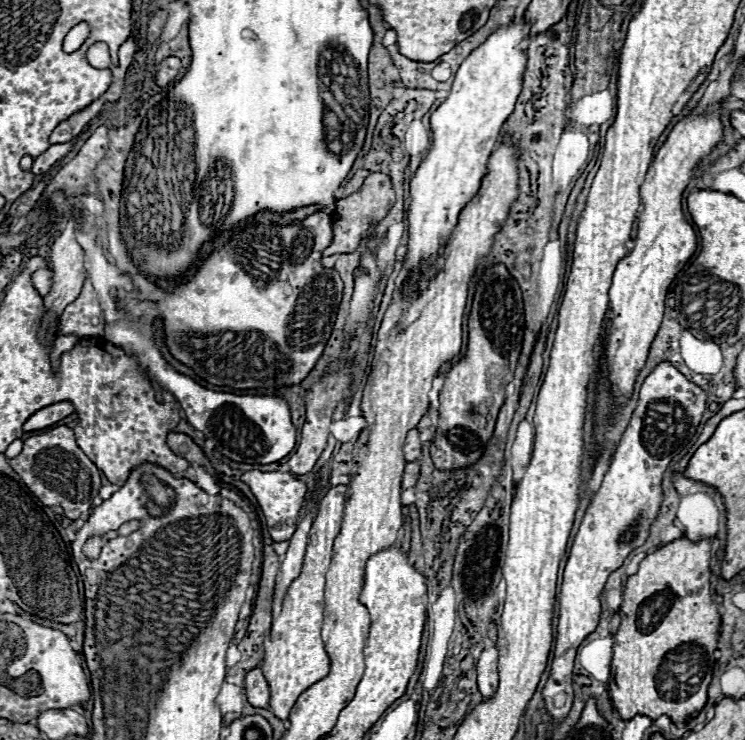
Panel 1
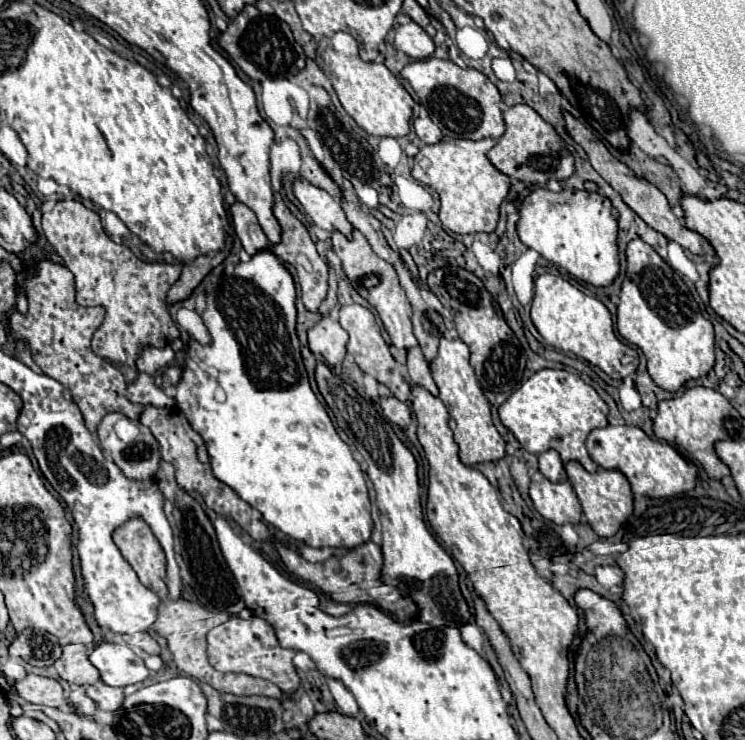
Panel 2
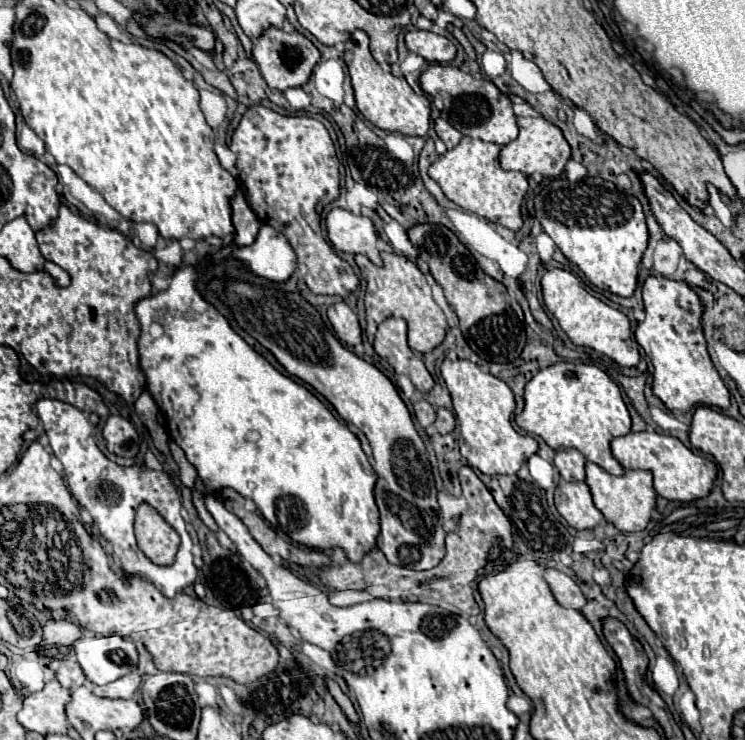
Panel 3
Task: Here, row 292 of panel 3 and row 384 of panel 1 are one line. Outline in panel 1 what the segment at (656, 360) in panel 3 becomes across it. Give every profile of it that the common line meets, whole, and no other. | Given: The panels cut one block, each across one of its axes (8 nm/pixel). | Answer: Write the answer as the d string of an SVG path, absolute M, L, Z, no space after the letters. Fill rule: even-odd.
M662 360L652 374L644 380L638 406L624 430L612 464L604 474L600 490L596 492L592 504L588 506L574 544L568 554L564 568L564 580L560 588L560 614L556 632L556 650L552 660L552 674L542 690L546 710L552 714L554 722L566 718L572 706L572 668L574 656L582 640L596 630L600 618L600 594L614 570L618 570L626 556L640 548L648 536L650 526L660 514L662 506L662 478L670 460L690 442L708 406L708 394L678 372L670 362ZM566 692L566 702L562 708L554 708L554 696Z

